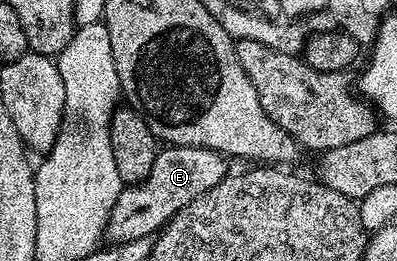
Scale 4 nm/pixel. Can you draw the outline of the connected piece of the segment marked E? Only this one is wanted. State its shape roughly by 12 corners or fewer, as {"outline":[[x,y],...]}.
{"outline":[[163,146],[146,180],[123,186],[114,245],[150,239],[228,174],[207,147]]}

